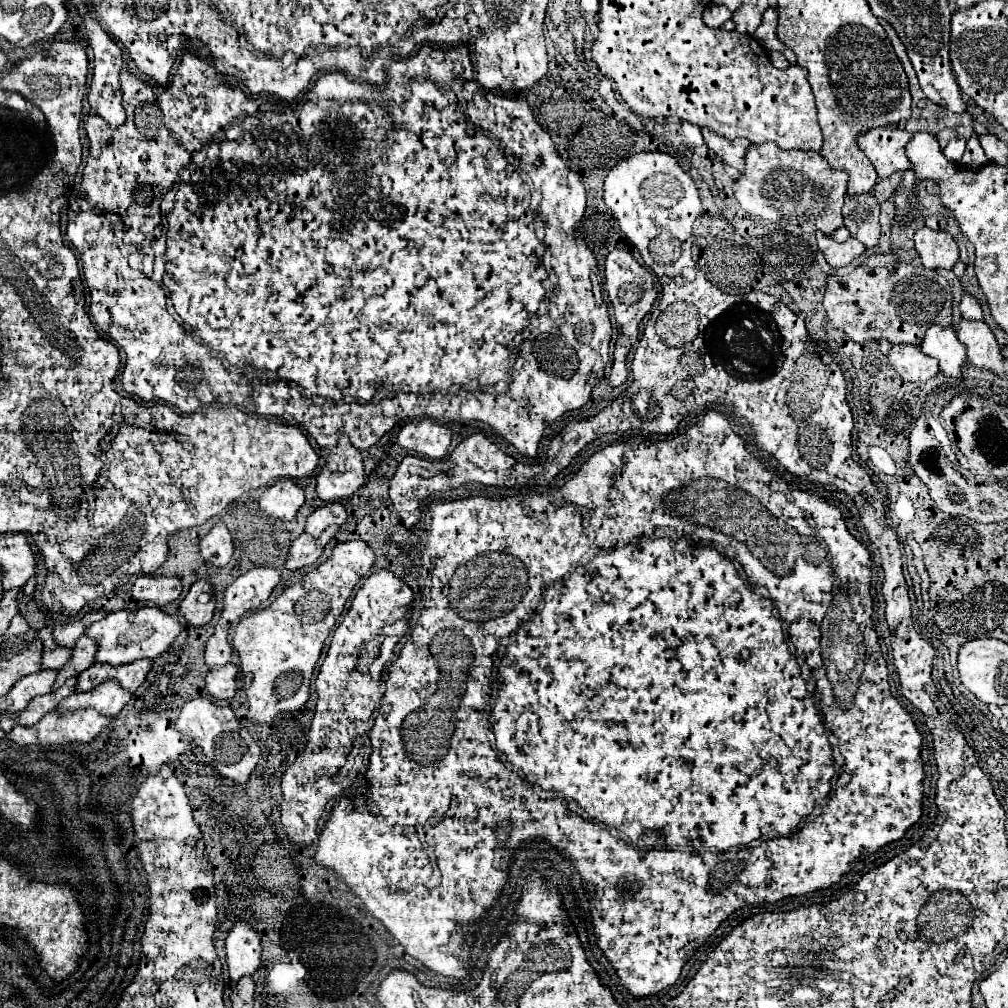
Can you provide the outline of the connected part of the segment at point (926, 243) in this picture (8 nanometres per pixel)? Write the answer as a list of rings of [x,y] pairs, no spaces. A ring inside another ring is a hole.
[[[922,227],[914,235],[914,243],[926,269],[952,269],[958,261],[958,245],[946,231]]]

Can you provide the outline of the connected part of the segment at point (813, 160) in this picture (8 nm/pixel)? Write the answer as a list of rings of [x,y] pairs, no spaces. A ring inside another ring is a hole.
[[[774,143],[750,145],[750,151],[746,153],[746,169],[734,183],[734,195],[746,213],[770,221],[790,215],[790,209],[792,213],[800,209],[800,215],[804,215],[808,209],[816,209],[818,205],[818,217],[814,219],[814,225],[824,235],[830,235],[842,225],[840,217],[846,195],[846,173],[832,171],[830,165],[826,165],[826,159],[814,151],[784,151]],[[790,183],[794,183],[794,193],[790,193]]]

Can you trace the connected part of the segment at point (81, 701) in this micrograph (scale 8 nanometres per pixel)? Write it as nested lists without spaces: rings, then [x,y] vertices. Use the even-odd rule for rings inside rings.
[[[106,681],[88,693],[72,693],[70,697],[62,699],[58,705],[58,713],[78,711],[78,709],[96,709],[104,717],[114,717],[120,709],[130,701],[130,693],[118,687],[116,681]]]

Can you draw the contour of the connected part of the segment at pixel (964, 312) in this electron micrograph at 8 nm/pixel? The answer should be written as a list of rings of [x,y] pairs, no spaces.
[[[964,293],[964,295],[962,295],[960,315],[962,315],[964,319],[974,319],[974,321],[982,319],[982,309],[980,309],[980,303],[978,303],[978,299],[976,299],[974,295],[970,295],[970,293]]]

